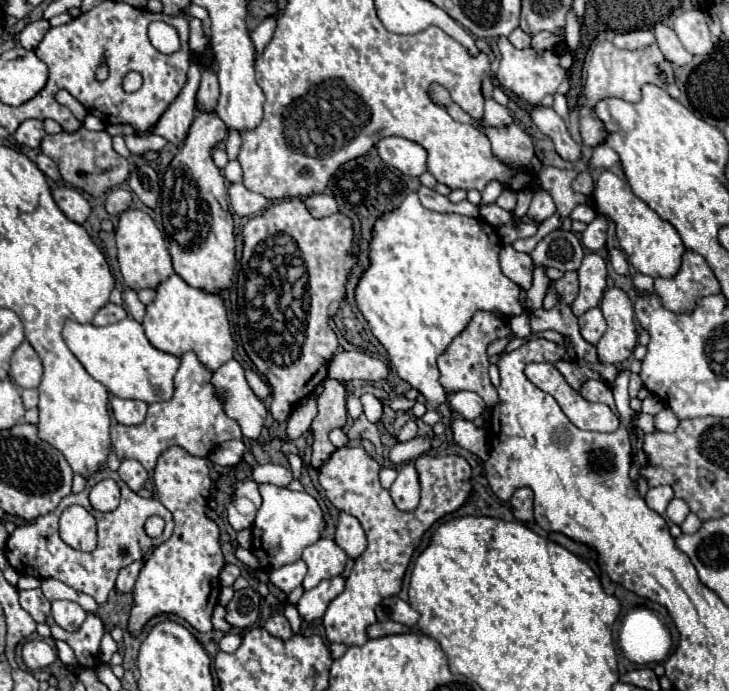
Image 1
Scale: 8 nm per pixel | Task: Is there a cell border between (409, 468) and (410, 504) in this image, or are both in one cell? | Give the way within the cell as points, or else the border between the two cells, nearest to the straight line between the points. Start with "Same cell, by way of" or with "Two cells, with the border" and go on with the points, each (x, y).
Same cell, by way of (412, 486)

